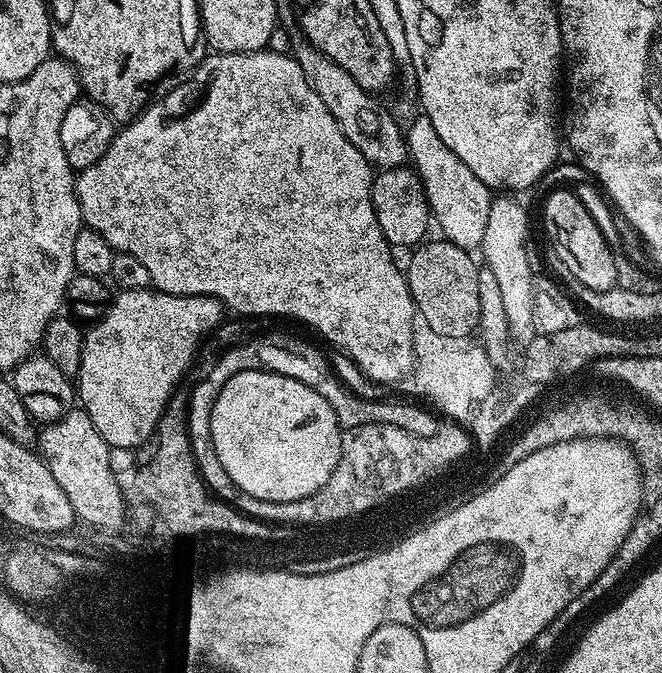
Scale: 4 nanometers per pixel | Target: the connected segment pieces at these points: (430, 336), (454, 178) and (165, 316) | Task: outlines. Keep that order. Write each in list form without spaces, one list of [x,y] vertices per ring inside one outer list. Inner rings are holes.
[[[416,312],[414,316],[414,348],[415,348],[415,366],[411,369],[409,376],[405,376],[400,380],[399,387],[405,388],[406,391],[424,396],[451,421],[464,424],[471,421],[478,407],[485,403],[491,392],[496,388],[496,370],[491,363],[489,355],[482,351],[477,345],[472,344],[473,341],[464,339],[452,339],[449,337],[442,338],[425,328],[426,318],[421,312]]]
[[[417,115],[412,122],[406,132],[409,157],[424,184],[429,209],[442,230],[441,235],[460,248],[479,249],[483,245],[493,202],[491,189],[438,138],[428,116]]]
[[[151,287],[142,290],[130,290],[129,292],[121,291],[120,297],[113,299],[108,305],[108,311],[95,321],[94,326],[89,327],[84,332],[84,349],[82,350],[82,362],[80,363],[80,375],[78,377],[78,400],[82,405],[82,411],[88,415],[90,422],[94,422],[94,426],[98,430],[98,434],[102,434],[102,438],[107,442],[109,448],[131,448],[139,449],[139,444],[144,444],[148,439],[153,439],[154,433],[157,431],[160,423],[160,416],[164,413],[164,408],[168,401],[173,399],[176,383],[184,376],[184,371],[188,368],[188,363],[192,360],[192,355],[196,352],[196,347],[200,344],[200,339],[204,335],[215,333],[216,329],[222,323],[222,317],[225,315],[226,309],[219,300],[213,296],[175,296],[174,294],[166,294],[165,292],[157,292]]]

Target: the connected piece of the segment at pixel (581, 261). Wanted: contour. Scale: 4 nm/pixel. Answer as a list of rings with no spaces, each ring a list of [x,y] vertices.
[[[560,188],[545,198],[544,224],[548,227],[548,236],[552,239],[553,246],[556,247],[557,258],[564,263],[565,270],[577,280],[575,283],[579,287],[598,290],[599,292],[617,287],[618,271],[615,270],[617,253],[614,252],[613,245],[608,244],[606,238],[603,237],[597,223],[594,222],[594,218],[590,216],[589,210],[586,210],[586,206],[576,197],[575,191],[568,189],[567,192],[566,189]]]

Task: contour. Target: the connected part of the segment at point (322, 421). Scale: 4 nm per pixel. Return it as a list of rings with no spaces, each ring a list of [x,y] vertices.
[[[249,370],[247,372],[234,374],[234,378],[230,378],[226,382],[226,386],[222,386],[222,390],[218,394],[218,398],[212,407],[212,445],[218,454],[218,462],[222,462],[226,474],[230,474],[230,478],[246,494],[250,494],[254,498],[269,500],[270,502],[294,502],[298,498],[306,498],[310,494],[314,494],[328,481],[330,474],[334,474],[334,470],[338,466],[341,439],[342,429],[336,421],[336,415],[331,406],[314,390],[310,390],[310,386],[306,386],[294,378],[279,376],[277,372]]]

